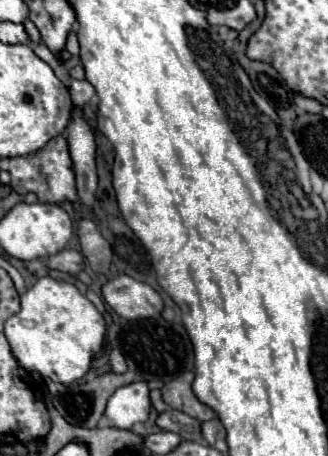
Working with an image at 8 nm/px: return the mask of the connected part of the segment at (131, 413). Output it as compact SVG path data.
M133 382L115 390L115 394L107 402L105 416L113 422L115 428L133 428L137 422L145 422L149 418L151 400L147 382Z

